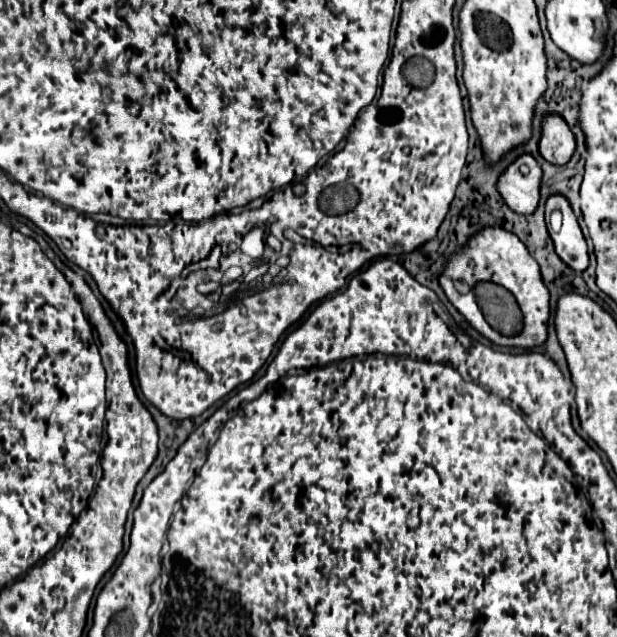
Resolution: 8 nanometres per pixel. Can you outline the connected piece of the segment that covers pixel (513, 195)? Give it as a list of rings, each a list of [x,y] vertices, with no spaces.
[[[521,155],[507,167],[507,171],[499,177],[499,191],[505,203],[521,215],[531,215],[539,205],[539,189],[541,189],[541,167],[529,155]]]

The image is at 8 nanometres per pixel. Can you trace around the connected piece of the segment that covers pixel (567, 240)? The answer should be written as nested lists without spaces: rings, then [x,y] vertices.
[[[551,195],[545,205],[545,213],[549,215],[553,209],[563,213],[563,227],[559,233],[549,231],[553,243],[555,243],[555,253],[561,257],[565,265],[569,265],[573,271],[583,273],[589,265],[589,253],[587,253],[587,243],[581,233],[581,227],[577,223],[577,217],[569,205],[569,201],[563,195]]]

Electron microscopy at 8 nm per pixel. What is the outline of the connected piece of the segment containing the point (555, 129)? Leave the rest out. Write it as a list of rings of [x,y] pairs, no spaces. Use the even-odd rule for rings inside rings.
[[[547,115],[543,119],[543,137],[539,141],[539,153],[553,165],[565,165],[575,153],[575,135],[559,115]]]

